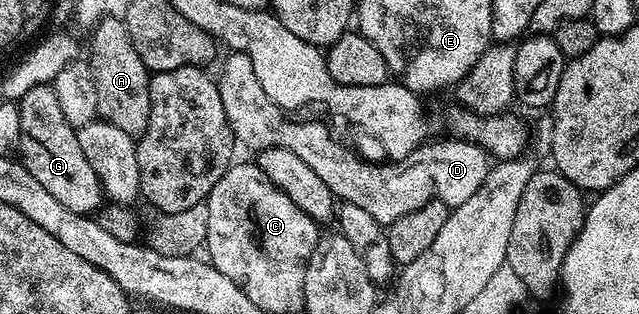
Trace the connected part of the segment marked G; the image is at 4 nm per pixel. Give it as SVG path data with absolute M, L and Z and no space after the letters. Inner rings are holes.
M47 83L34 85L34 89L18 100L18 106L21 121L20 162L57 201L66 205L66 209L74 209L74 213L79 215L89 214L97 206L96 174L94 169L90 169L90 161L86 161L86 153L82 153L82 145L78 145L76 128L66 121L58 106L58 93L54 93Z

